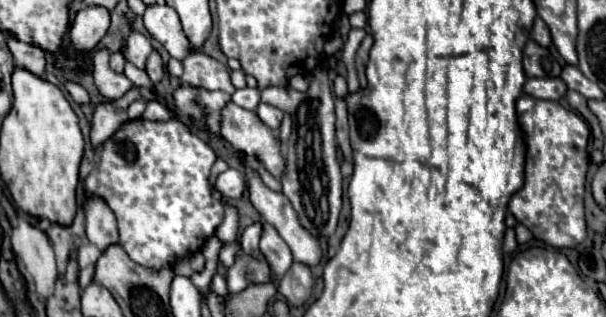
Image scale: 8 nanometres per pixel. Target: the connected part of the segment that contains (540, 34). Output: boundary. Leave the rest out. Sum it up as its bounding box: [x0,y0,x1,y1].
[531,19,551,47]

